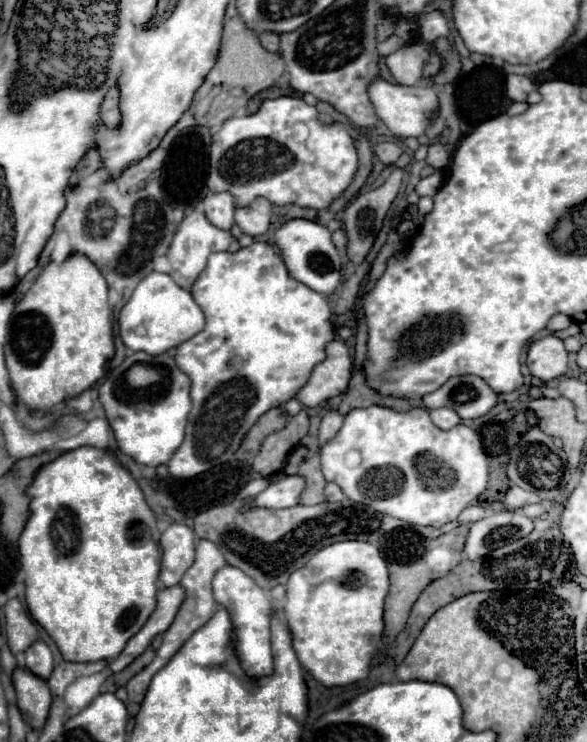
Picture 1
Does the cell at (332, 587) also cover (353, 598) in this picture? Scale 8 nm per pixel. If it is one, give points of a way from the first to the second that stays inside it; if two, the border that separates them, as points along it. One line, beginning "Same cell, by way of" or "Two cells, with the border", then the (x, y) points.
Same cell, by way of (353, 597)

